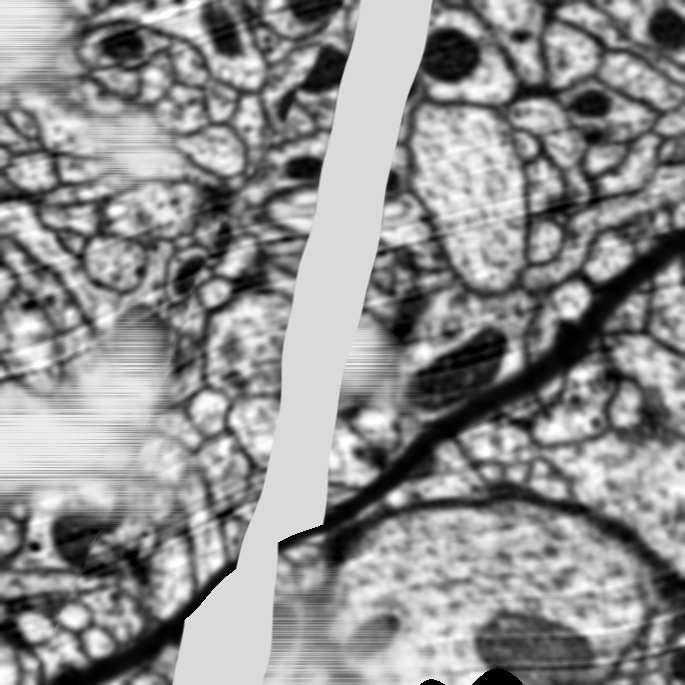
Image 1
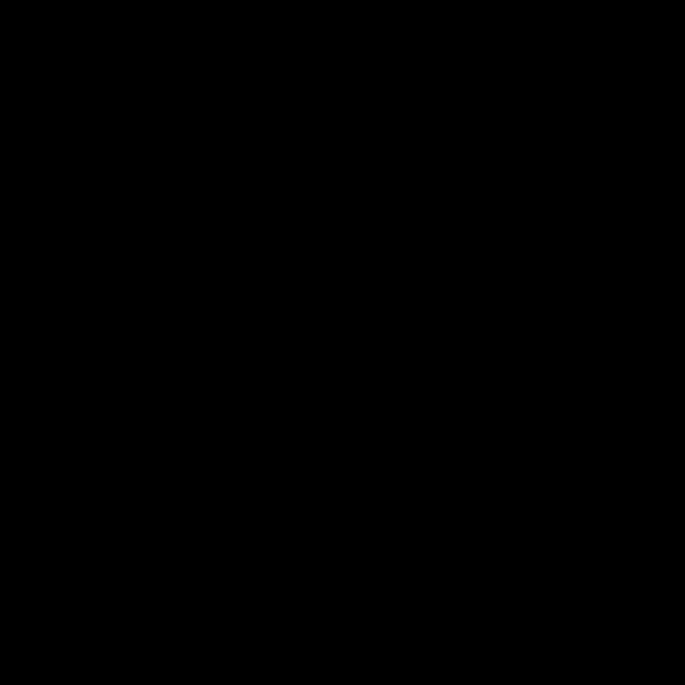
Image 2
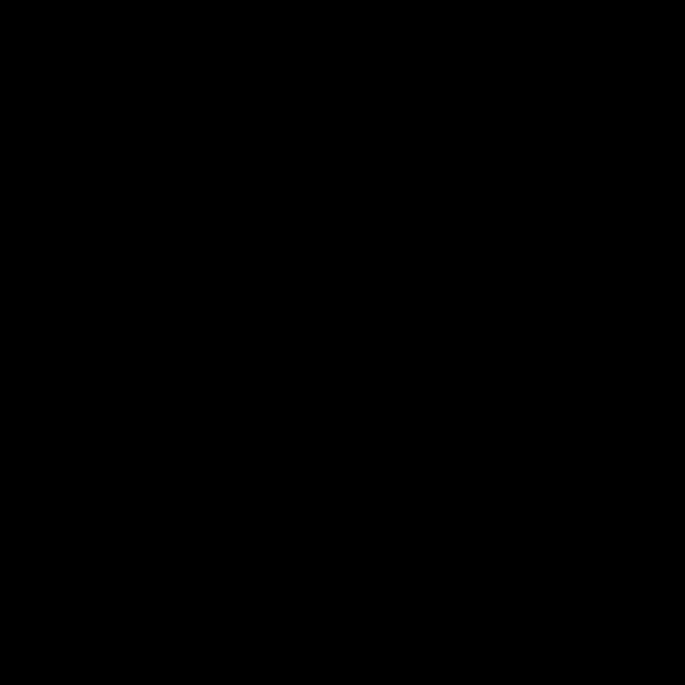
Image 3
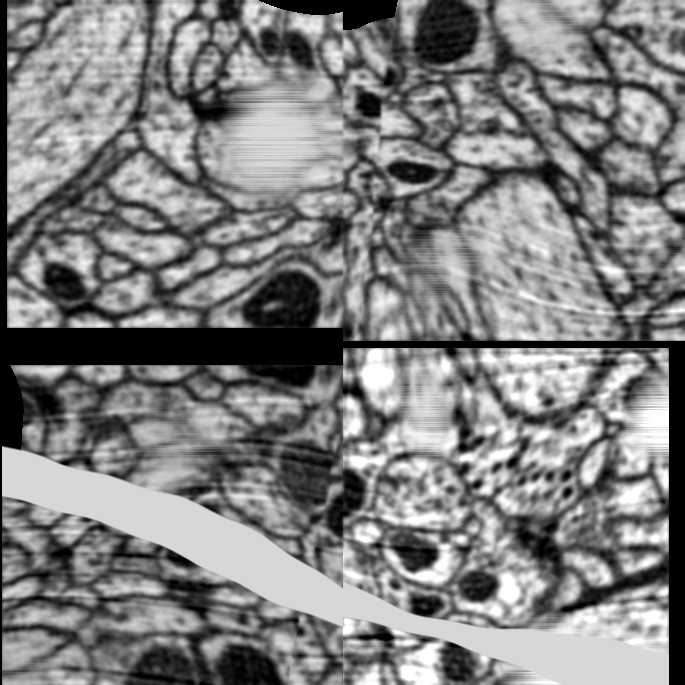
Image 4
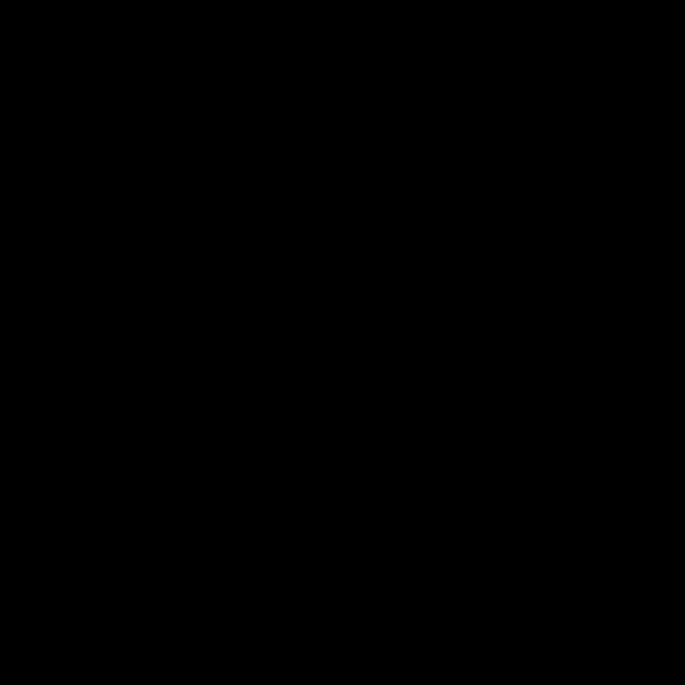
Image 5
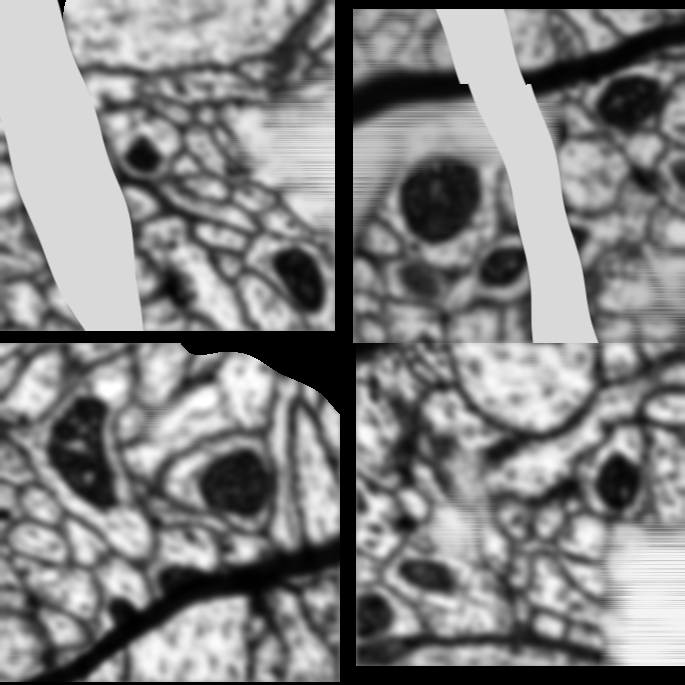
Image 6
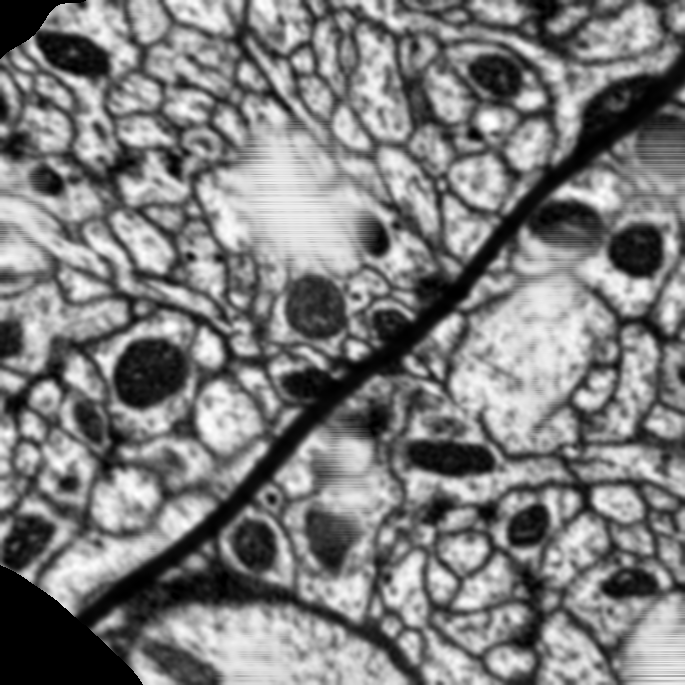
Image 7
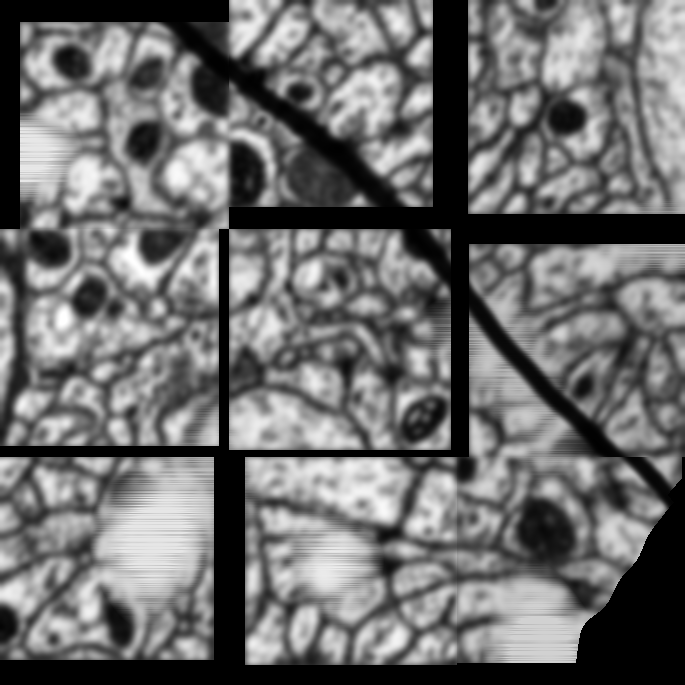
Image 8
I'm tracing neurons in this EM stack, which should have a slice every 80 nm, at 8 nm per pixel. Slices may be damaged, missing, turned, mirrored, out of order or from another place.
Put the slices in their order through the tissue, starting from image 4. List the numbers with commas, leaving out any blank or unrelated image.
4, 8, 6, 7, 1

